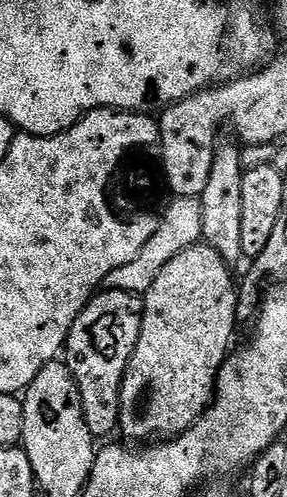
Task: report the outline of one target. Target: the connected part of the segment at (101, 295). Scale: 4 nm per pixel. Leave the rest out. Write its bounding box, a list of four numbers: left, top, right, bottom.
[64,289,142,440]

